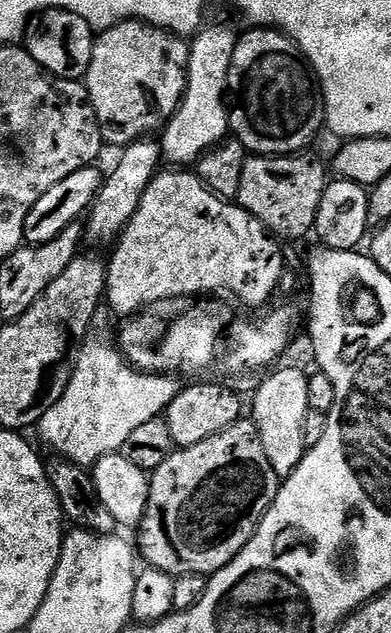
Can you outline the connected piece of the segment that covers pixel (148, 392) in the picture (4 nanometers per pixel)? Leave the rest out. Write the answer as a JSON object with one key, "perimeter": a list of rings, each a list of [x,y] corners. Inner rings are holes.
{"perimeter":[[[92,334],[81,343],[63,396],[40,418],[38,431],[53,453],[90,468],[102,456],[121,451],[127,437],[139,425],[161,417],[183,387],[173,375],[137,370],[113,343]]]}

